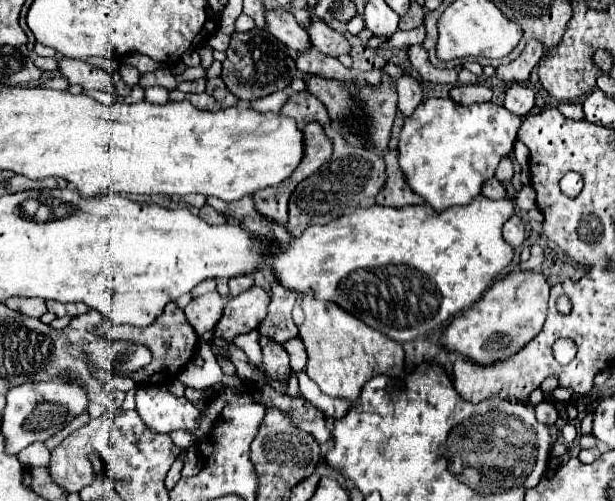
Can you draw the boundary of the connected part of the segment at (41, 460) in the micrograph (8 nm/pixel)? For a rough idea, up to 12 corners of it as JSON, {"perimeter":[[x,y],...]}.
{"perimeter":[[42,441],[18,453],[27,468],[48,467],[50,451]]}

